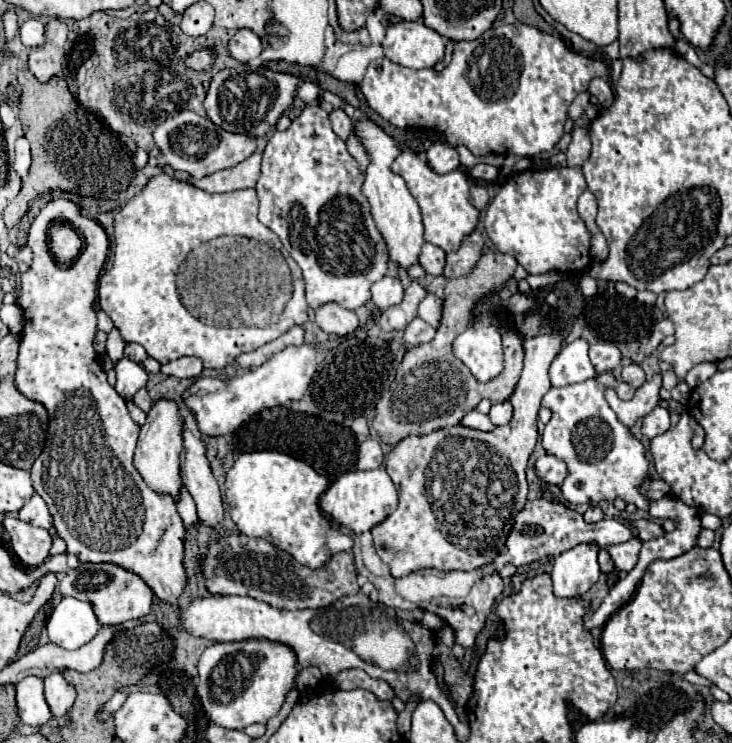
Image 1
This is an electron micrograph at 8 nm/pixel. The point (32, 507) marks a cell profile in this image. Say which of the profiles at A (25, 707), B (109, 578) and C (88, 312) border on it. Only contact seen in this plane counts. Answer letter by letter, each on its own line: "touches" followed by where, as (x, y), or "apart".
A: apart
B: apart
C: touches (47, 506)

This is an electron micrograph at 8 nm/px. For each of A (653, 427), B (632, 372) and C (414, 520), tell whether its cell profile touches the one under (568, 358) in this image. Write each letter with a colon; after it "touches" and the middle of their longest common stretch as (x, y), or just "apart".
A: apart
B: apart
C: touches (551, 364)

